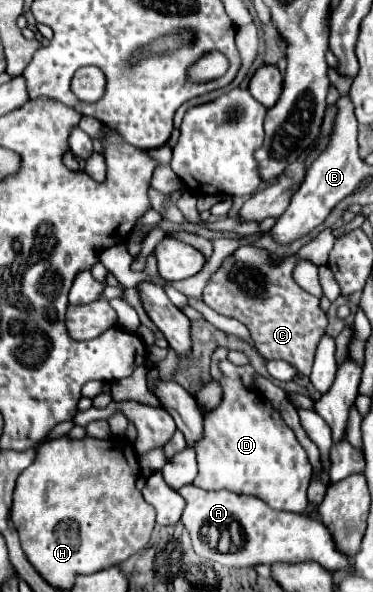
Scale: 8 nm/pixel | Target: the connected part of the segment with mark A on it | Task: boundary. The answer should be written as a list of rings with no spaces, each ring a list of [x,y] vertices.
[[[185,485],[179,489],[179,493],[185,497],[187,507],[183,511],[183,525],[191,535],[193,549],[199,557],[217,561],[225,567],[255,567],[259,563],[273,565],[273,563],[301,563],[301,561],[317,561],[329,571],[351,571],[355,573],[355,567],[349,563],[349,557],[337,551],[333,537],[329,535],[327,527],[319,519],[311,519],[303,513],[287,513],[287,511],[275,511],[265,501],[233,491],[205,491],[195,485]]]

